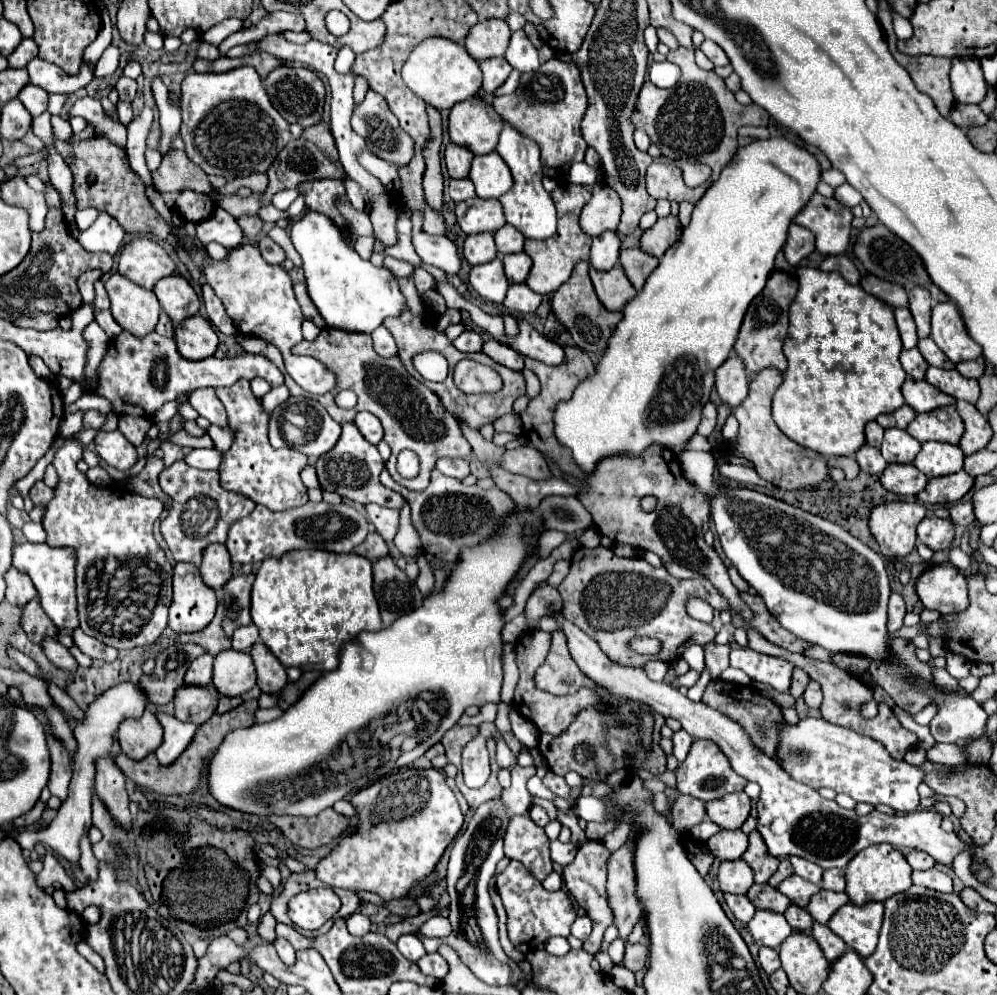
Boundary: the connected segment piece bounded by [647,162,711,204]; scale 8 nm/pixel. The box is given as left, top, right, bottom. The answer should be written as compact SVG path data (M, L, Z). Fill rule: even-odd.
M653 162L647 168L647 191L656 200L666 199L677 203L688 201L695 204L707 192L709 186L711 184L703 184L703 186L699 186L699 192L695 192L697 188L689 188L683 182L681 168L673 166L673 164Z

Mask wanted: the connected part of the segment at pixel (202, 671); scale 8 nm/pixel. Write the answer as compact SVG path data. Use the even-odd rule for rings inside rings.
M201 654L199 658L195 658L185 674L185 684L197 684L197 686L211 684L213 660L215 660L215 656L211 656L211 654Z

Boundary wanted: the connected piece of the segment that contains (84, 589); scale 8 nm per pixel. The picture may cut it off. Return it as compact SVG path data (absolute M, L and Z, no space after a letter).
M67 438L55 452L53 466L59 482L53 488L53 498L49 500L43 516L47 544L75 550L79 622L85 634L117 650L153 644L167 626L167 610L171 604L173 566L167 562L165 552L153 538L153 524L163 512L163 504L155 498L143 498L129 490L93 486L87 476L77 470L77 462L83 458L83 450L85 446L77 438Z

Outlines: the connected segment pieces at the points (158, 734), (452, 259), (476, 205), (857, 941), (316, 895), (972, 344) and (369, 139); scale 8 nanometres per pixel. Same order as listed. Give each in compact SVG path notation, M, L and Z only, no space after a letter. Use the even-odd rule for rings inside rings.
M145 710L139 718L129 718L121 722L117 730L117 740L121 750L131 758L145 758L145 754L155 752L163 742L163 728L153 710Z
M419 212L411 214L411 222L413 222L411 238L413 238L413 246L415 246L415 252L419 254L419 258L425 264L433 264L433 266L441 268L449 276L457 274L459 266L461 266L461 260L459 260L455 244L445 236L429 236L429 234L425 234L423 228L421 228L423 216Z
M465 200L455 206L457 224L465 234L481 234L481 232L495 232L505 224L503 208L499 200Z
M869 902L863 906L857 904L845 904L831 920L829 928L843 938L843 942L853 948L861 958L867 958L873 954L879 938L883 922L883 904L881 902Z
M331 888L307 890L289 902L289 918L297 928L317 930L333 918L340 907L340 899Z
M939 302L933 306L931 338L955 364L981 356L981 346L969 336L961 312L953 302Z
M369 90L367 96L365 96L365 100L363 100L363 104L353 110L351 128L353 128L359 136L365 138L369 152L375 154L375 156L379 156L381 160L385 160L385 162L389 162L389 164L393 164L393 166L397 166L397 168L403 168L403 166L407 166L407 164L411 162L413 152L415 152L415 142L413 142L413 138L407 136L407 134L401 130L397 118L395 118L393 112L389 110L385 98L377 96L373 90Z

